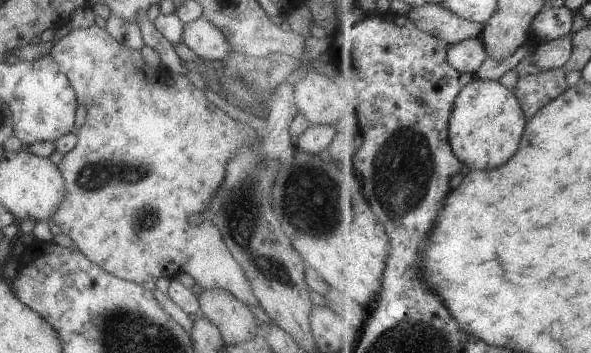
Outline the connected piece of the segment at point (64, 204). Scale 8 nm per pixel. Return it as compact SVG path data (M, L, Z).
M95 23L88 28L71 29L61 39L53 42L48 55L57 64L59 72L67 77L69 84L73 87L77 104L81 104L85 108L85 120L76 134L77 142L69 152L63 154L61 162L57 165L64 180L66 193L51 220L61 229L61 232L65 236L69 236L87 260L118 279L134 283L155 283L160 276L171 278L177 272L185 272L194 278L194 282L203 289L223 289L249 308L259 307L256 296L252 293L250 282L245 278L242 268L233 260L211 218L191 222L191 218L195 218L195 216L201 218L201 212L205 212L205 208L209 206L213 192L217 190L218 184L221 184L221 180L223 180L223 166L225 166L227 158L234 153L237 147L250 145L253 141L257 141L259 131L254 130L250 124L241 124L239 121L231 119L225 112L215 107L203 95L203 91L197 89L185 75L170 73L161 65L152 67L145 64L141 59L140 51L127 48L124 44L117 42L105 28L95 25Z

